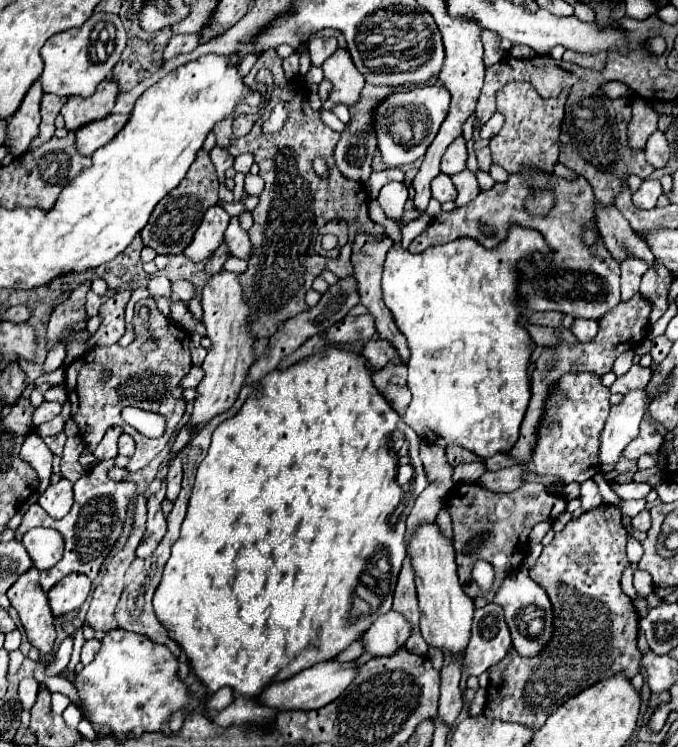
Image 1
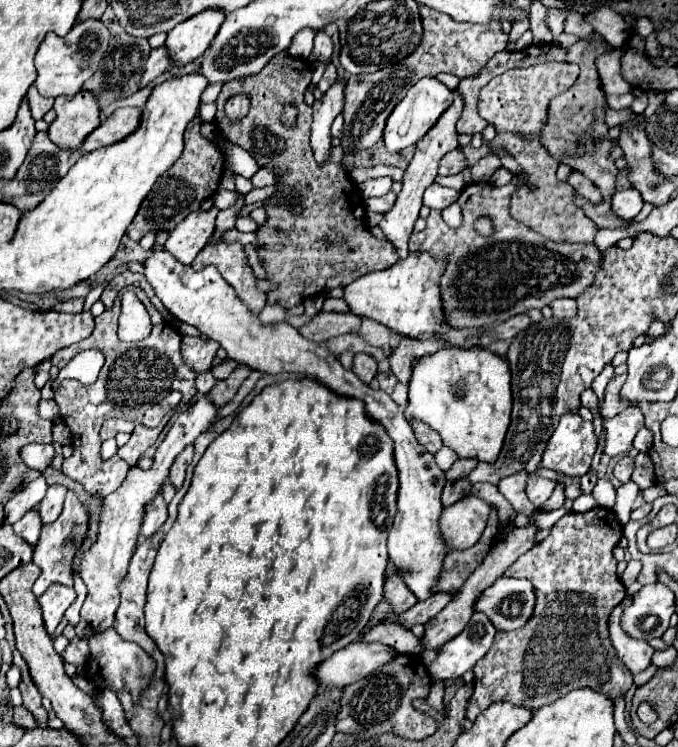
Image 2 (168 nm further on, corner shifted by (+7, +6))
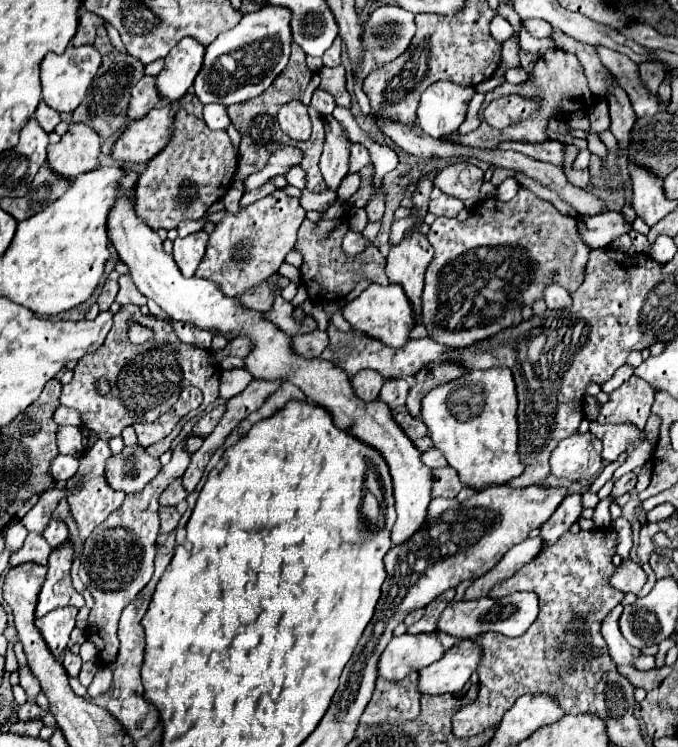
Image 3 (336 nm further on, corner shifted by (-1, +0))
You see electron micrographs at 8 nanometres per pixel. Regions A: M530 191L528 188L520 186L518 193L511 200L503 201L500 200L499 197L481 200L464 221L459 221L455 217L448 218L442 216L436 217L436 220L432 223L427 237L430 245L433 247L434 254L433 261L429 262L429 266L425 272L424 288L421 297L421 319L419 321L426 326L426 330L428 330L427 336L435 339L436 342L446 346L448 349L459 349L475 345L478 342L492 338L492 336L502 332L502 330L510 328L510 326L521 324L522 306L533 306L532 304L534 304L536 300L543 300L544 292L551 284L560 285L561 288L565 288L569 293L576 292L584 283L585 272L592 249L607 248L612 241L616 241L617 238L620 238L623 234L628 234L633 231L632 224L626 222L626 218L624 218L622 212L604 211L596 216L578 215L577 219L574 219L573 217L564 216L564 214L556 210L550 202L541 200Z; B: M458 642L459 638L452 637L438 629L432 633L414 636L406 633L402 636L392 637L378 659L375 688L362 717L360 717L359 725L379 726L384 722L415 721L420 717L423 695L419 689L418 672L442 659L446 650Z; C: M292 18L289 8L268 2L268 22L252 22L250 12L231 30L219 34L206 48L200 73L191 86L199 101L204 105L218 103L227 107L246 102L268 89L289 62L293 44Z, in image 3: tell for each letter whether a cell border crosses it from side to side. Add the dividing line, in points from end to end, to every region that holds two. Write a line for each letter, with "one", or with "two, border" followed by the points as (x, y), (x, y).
A: two, border (577, 219), (576, 225), (579, 233), (583, 240), (592, 248)
B: two, border (417, 672), (414, 670), (396, 681), (377, 677)
C: one

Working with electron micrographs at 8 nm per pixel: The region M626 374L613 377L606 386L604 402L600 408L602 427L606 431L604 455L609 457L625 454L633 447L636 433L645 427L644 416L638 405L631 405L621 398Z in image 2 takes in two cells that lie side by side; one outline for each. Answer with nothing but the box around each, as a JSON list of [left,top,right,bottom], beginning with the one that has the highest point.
[[600,374,631,419],[601,405,645,457]]

